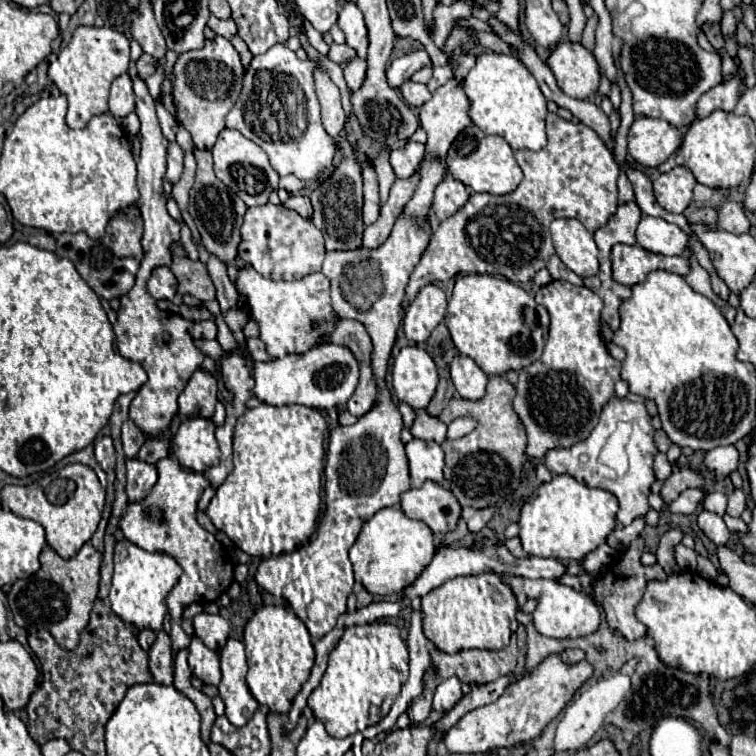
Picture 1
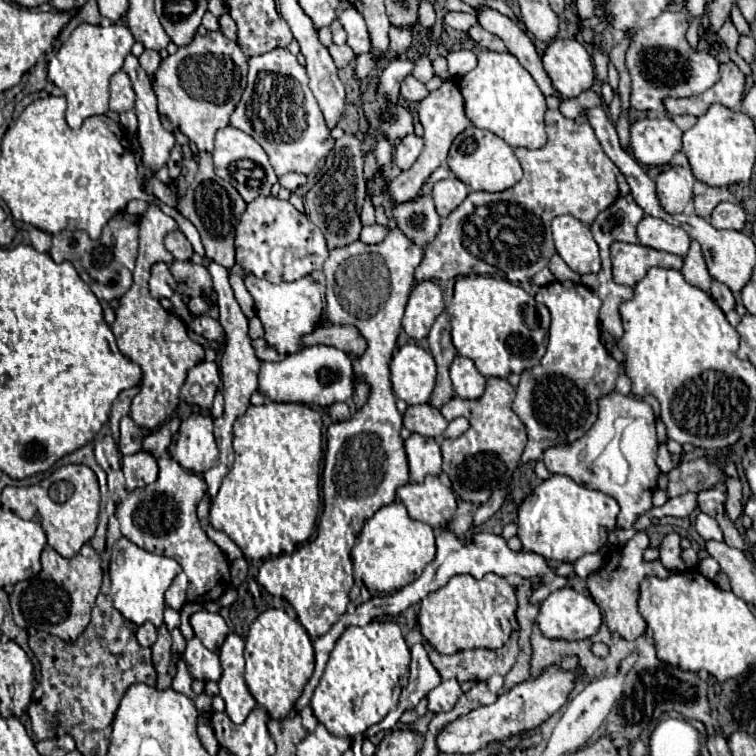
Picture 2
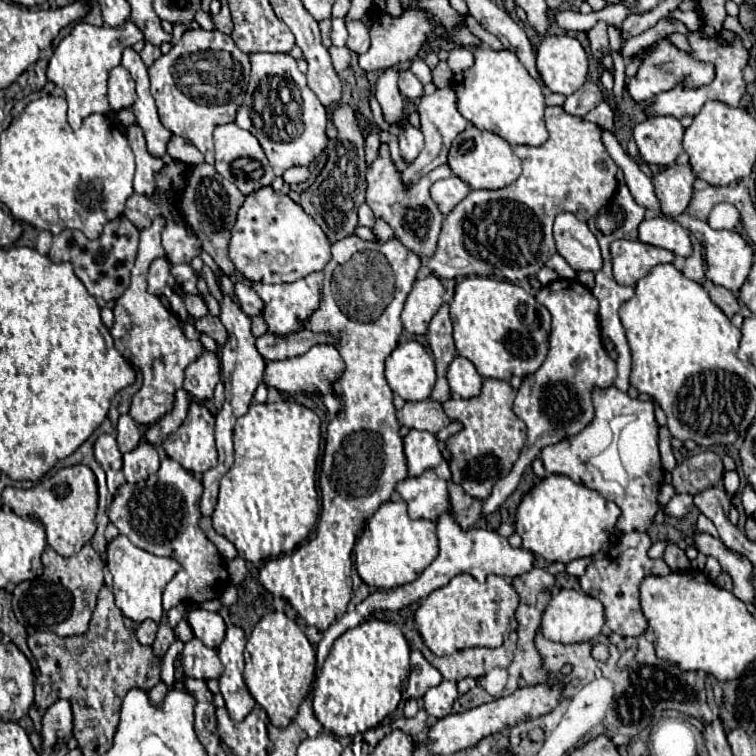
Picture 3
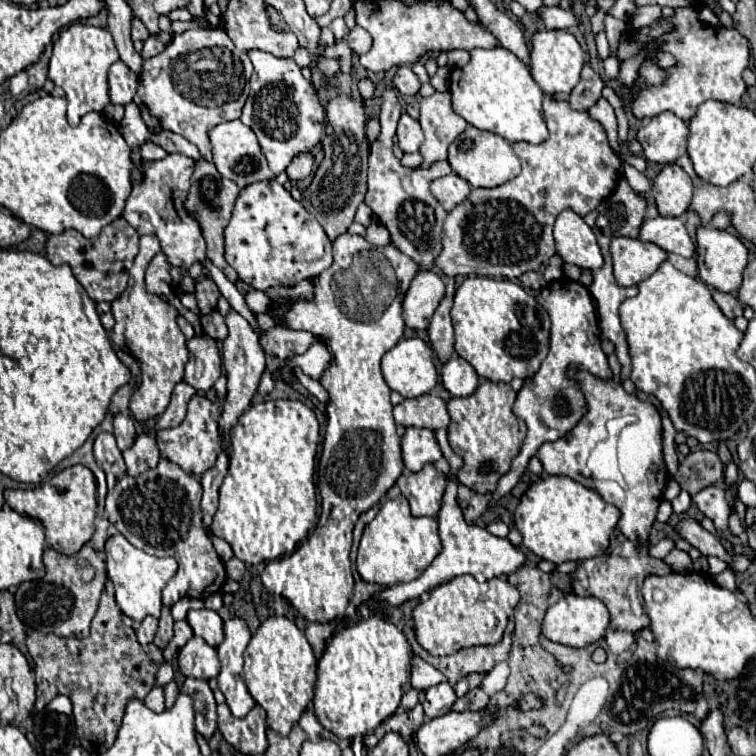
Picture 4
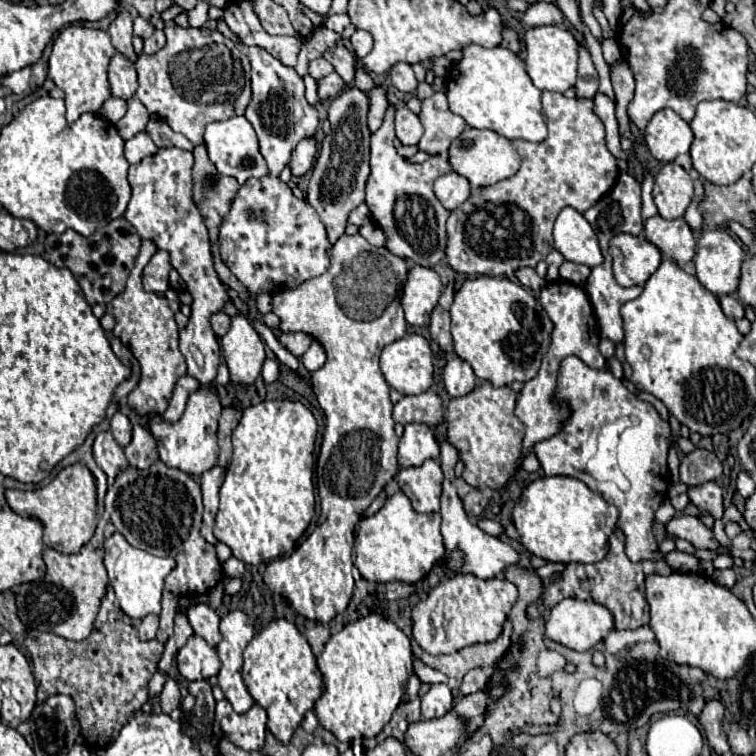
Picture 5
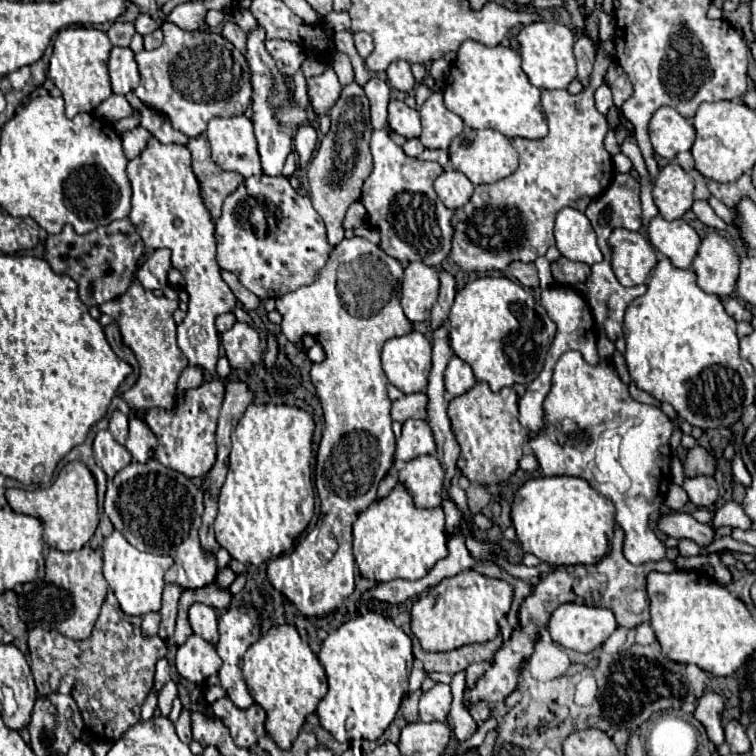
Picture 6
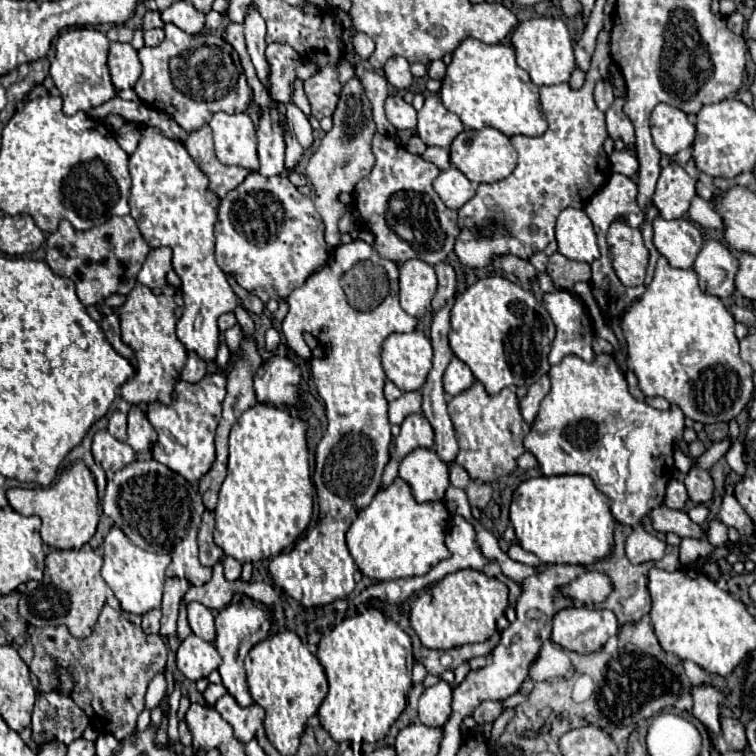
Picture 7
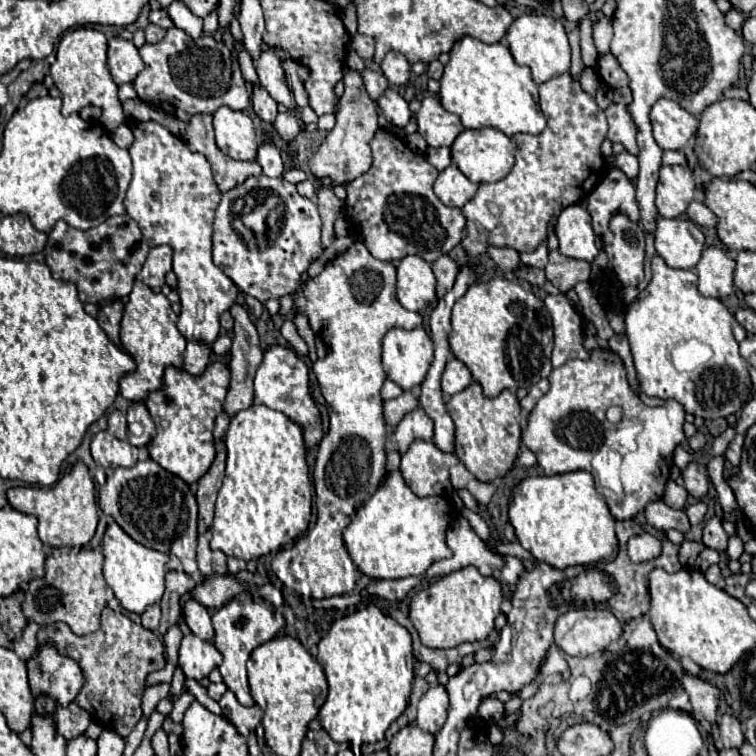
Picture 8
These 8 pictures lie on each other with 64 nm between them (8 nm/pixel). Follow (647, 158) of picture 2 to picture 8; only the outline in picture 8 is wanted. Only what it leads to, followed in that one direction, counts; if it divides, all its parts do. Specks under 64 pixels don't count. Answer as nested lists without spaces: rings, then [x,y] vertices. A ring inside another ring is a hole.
[[[660,98],[652,106],[650,120],[654,138],[664,150],[682,150],[698,128],[698,120],[694,118],[694,114],[680,108],[680,104],[668,98]]]

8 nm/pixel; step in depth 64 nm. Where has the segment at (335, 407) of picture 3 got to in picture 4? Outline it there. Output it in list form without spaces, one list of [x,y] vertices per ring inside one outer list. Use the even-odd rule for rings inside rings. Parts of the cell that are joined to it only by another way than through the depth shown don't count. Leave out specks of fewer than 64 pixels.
[[[295,368],[294,374],[296,375],[299,382],[310,393],[316,396],[321,403],[326,404],[328,402],[328,393],[319,381],[315,381],[310,377],[306,376],[299,368]]]

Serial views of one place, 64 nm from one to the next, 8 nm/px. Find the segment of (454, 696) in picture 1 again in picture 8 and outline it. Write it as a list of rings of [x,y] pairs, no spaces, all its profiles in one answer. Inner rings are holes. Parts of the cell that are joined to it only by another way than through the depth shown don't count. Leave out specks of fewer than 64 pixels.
[[[438,684],[420,698],[416,726],[428,734],[436,734],[444,726],[446,714],[448,714],[448,692],[444,686]]]

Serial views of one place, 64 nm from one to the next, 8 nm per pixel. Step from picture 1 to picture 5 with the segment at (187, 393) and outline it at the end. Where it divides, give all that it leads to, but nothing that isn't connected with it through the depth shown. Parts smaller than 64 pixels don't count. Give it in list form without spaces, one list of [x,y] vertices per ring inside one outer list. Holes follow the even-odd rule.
[[[174,146],[160,148],[156,154],[132,164],[128,170],[132,198],[124,218],[136,228],[142,240],[152,240],[160,250],[170,254],[172,266],[186,282],[188,292],[192,294],[192,312],[188,324],[180,330],[180,352],[186,356],[188,374],[202,386],[208,386],[214,382],[216,368],[220,364],[220,346],[216,334],[212,332],[210,316],[222,312],[230,296],[214,270],[208,226],[192,198],[192,164],[192,152]]]

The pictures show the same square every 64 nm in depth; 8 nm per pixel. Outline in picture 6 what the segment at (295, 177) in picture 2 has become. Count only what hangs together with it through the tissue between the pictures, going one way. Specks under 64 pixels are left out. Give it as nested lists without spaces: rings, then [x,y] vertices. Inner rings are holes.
[[[312,126],[308,128],[300,128],[300,132],[296,132],[296,140],[294,140],[294,148],[300,154],[300,168],[304,168],[316,148],[316,130]]]

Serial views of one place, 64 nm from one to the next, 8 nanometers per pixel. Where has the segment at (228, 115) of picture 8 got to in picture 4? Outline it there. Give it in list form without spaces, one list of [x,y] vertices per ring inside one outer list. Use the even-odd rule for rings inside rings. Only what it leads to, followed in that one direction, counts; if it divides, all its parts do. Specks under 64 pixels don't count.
[[[230,120],[224,124],[218,124],[216,128],[212,128],[212,132],[208,132],[210,144],[212,144],[212,156],[214,156],[214,164],[218,168],[218,172],[224,178],[234,180],[240,188],[258,182],[258,180],[270,180],[274,178],[274,174],[270,172],[264,154],[260,152],[256,134],[252,132],[252,128],[248,128],[242,120]]]

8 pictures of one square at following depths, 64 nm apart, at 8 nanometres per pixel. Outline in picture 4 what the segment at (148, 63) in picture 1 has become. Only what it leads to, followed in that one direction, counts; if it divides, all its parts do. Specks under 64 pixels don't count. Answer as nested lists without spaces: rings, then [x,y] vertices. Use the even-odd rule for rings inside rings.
[[[158,32],[156,36],[150,36],[150,38],[144,42],[142,58],[150,58],[150,56],[160,54],[160,52],[166,48],[168,42],[170,42],[170,34],[166,34],[166,32]]]

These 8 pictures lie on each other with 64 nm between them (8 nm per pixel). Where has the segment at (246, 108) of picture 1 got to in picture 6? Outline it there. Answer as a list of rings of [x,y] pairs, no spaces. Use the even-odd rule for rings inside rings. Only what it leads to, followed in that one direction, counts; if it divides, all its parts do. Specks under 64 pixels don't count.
[[[256,26],[252,32],[248,32],[248,52],[246,52],[246,60],[248,66],[252,70],[252,86],[254,86],[254,104],[252,104],[252,122],[254,122],[254,132],[256,132],[256,140],[258,140],[258,152],[260,152],[260,160],[262,160],[262,170],[268,176],[280,176],[286,156],[292,150],[292,142],[294,142],[294,134],[298,130],[300,124],[310,124],[308,116],[302,108],[290,106],[288,98],[292,92],[292,78],[282,78],[274,60],[270,58],[270,54],[264,48],[264,28]]]

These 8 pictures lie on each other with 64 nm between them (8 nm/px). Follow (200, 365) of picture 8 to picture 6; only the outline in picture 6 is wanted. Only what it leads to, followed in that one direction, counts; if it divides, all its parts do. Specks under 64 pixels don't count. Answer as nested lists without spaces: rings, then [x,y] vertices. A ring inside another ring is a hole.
[[[188,364],[188,366],[184,368],[180,380],[178,380],[178,392],[184,392],[184,390],[188,390],[188,388],[196,388],[196,386],[202,384],[202,380],[204,380],[204,372],[200,372],[200,368]]]

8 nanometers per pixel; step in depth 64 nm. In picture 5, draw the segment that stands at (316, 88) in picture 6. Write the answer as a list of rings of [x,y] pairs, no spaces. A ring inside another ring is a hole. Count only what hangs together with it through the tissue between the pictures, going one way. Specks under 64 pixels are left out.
[[[338,74],[324,76],[322,80],[318,80],[318,96],[320,96],[320,102],[326,102],[326,100],[338,96],[342,88],[344,88],[344,84],[342,84],[342,78]]]

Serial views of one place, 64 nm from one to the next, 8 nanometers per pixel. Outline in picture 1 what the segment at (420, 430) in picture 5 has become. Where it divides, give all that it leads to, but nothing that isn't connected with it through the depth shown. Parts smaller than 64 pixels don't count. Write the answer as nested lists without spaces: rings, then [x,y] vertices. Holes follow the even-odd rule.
[[[414,438],[406,444],[406,456],[410,462],[412,486],[420,486],[426,480],[434,480],[438,484],[444,480],[444,452],[436,442]]]

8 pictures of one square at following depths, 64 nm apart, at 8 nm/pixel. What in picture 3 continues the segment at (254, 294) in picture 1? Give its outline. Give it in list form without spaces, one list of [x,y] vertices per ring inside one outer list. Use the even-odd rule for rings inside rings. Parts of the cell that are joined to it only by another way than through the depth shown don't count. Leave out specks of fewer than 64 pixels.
[[[314,272],[314,274],[300,278],[292,284],[252,284],[252,288],[264,300],[262,316],[268,322],[268,330],[284,336],[284,334],[300,330],[302,326],[298,324],[298,320],[308,318],[318,308],[320,288],[322,288],[322,272]]]

